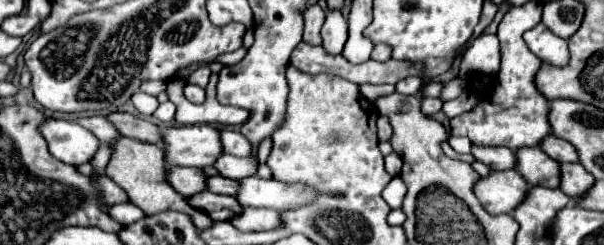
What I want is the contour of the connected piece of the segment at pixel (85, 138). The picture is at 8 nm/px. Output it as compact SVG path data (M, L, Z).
M45 119L39 133L47 141L49 153L69 165L87 163L99 147L99 141L87 129L65 119Z

